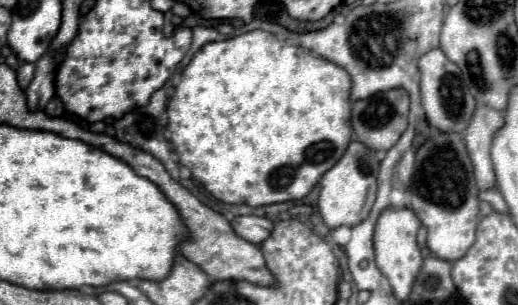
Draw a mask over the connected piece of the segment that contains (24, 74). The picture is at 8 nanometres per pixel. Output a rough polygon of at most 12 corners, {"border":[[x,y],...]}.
{"border":[[30,62],[18,68],[18,84],[22,88],[32,82],[36,66]]}

